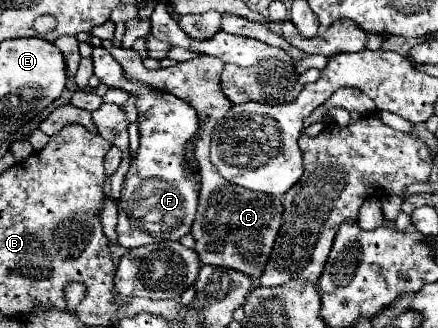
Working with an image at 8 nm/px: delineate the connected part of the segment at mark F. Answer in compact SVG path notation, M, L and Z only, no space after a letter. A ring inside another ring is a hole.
M93 47L91 59L95 65L95 75L103 83L107 83L109 87L125 89L139 97L137 123L141 139L137 155L131 161L131 167L125 175L121 199L117 203L117 241L125 249L133 249L155 241L177 241L179 237L189 233L197 211L199 189L195 189L195 181L187 181L183 173L183 145L187 145L187 139L191 139L195 135L195 129L199 129L197 113L181 97L153 89L143 83L127 81L123 77L121 65L115 61L115 57L111 57L111 53L105 47Z

